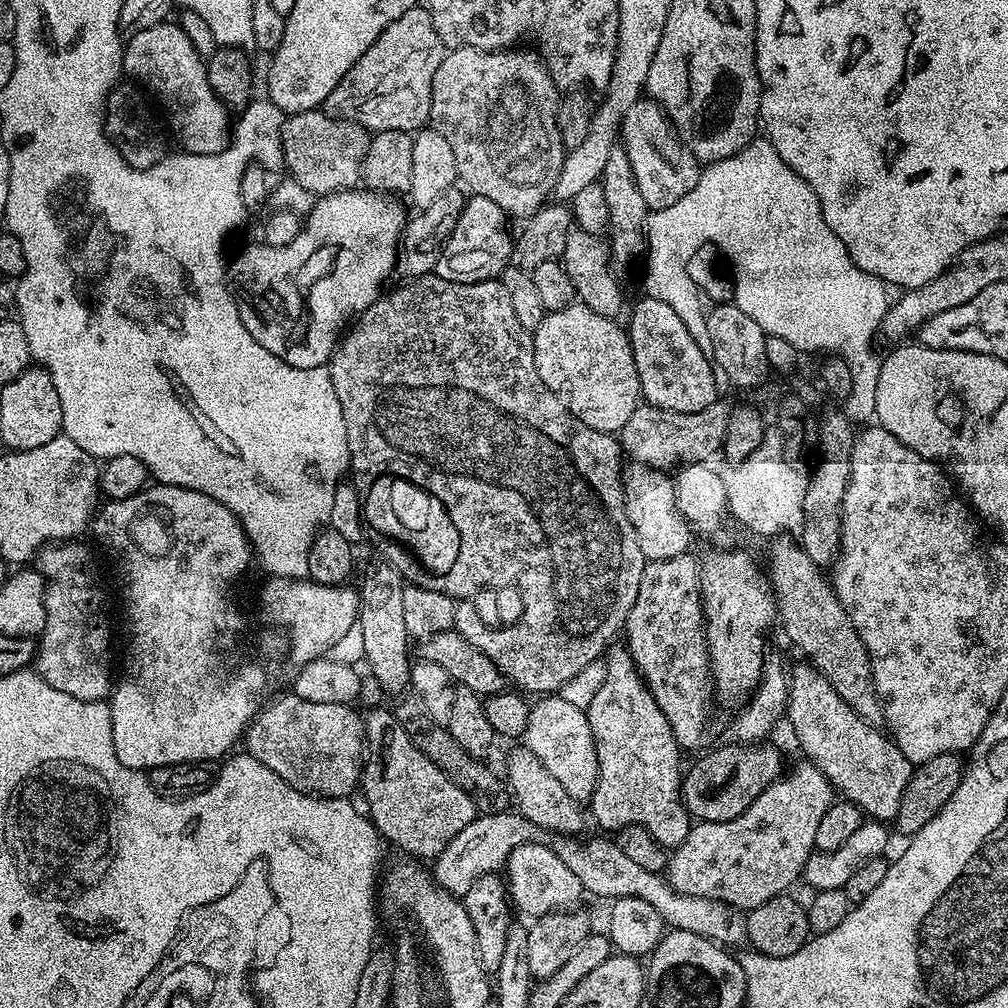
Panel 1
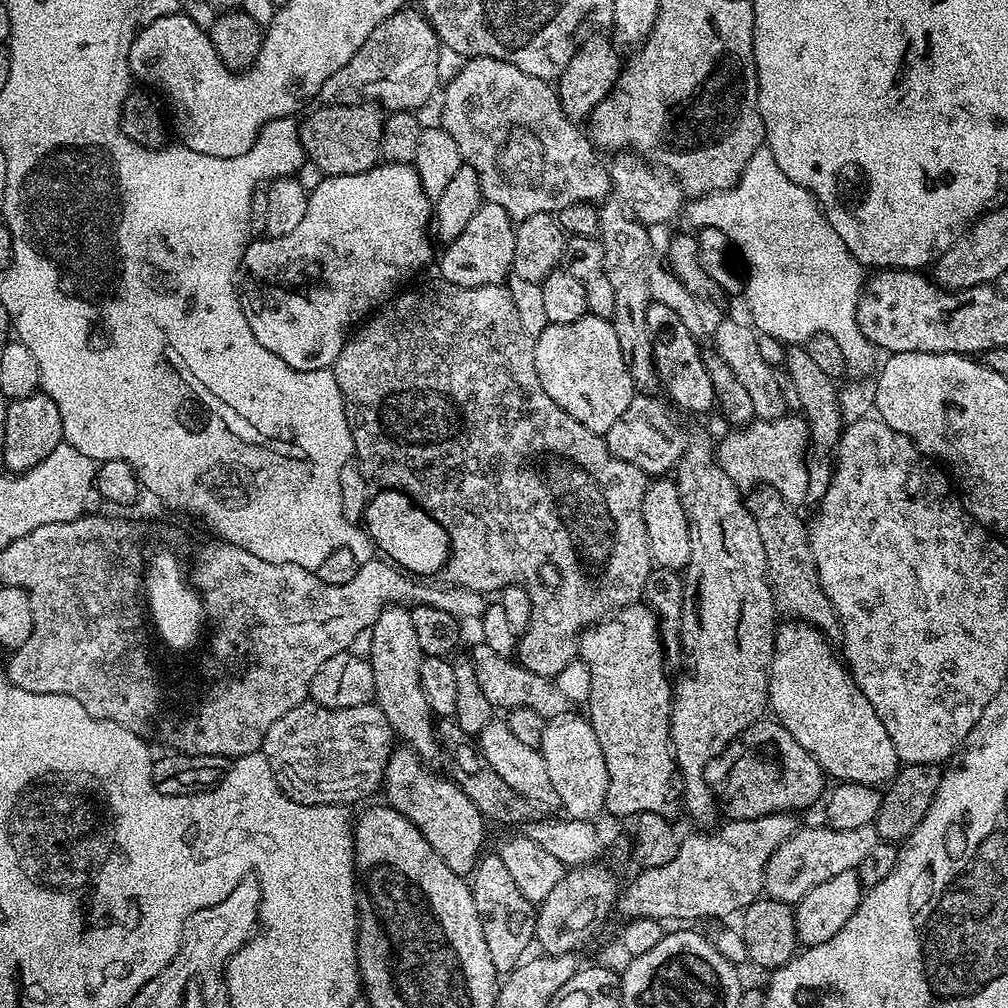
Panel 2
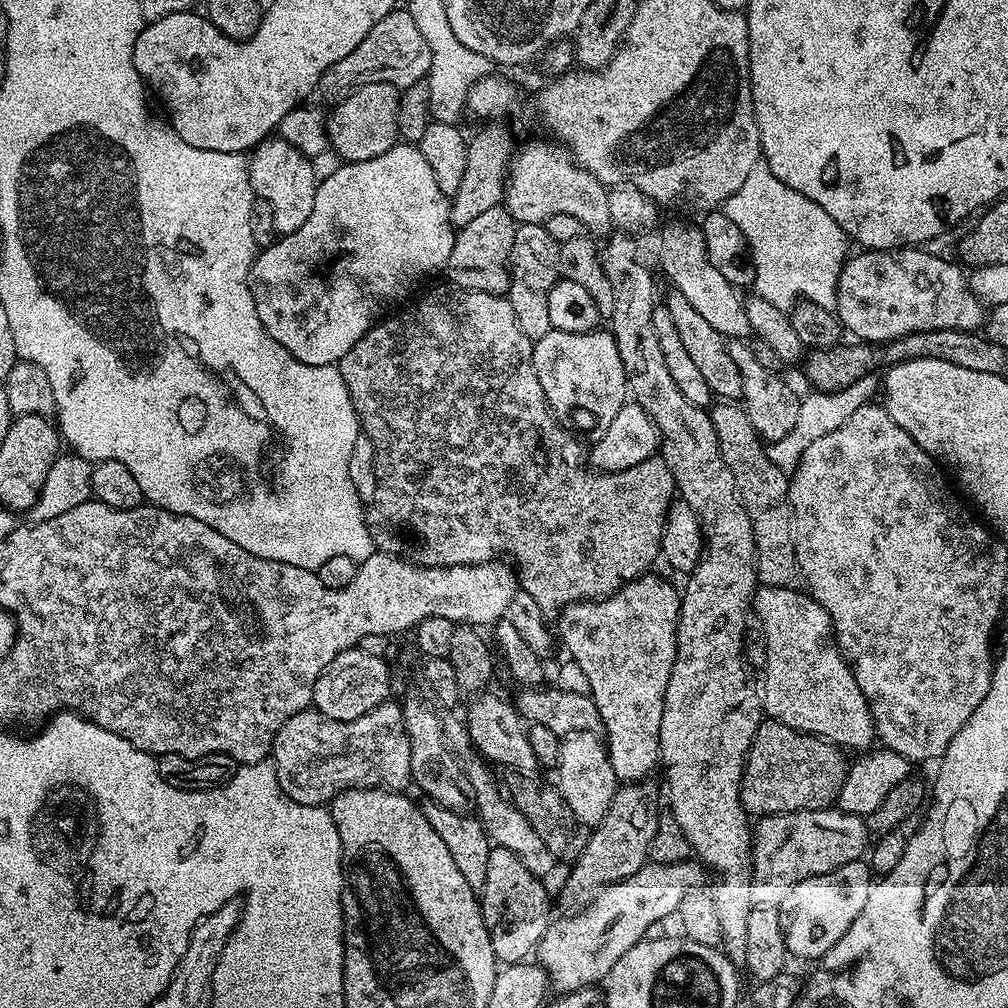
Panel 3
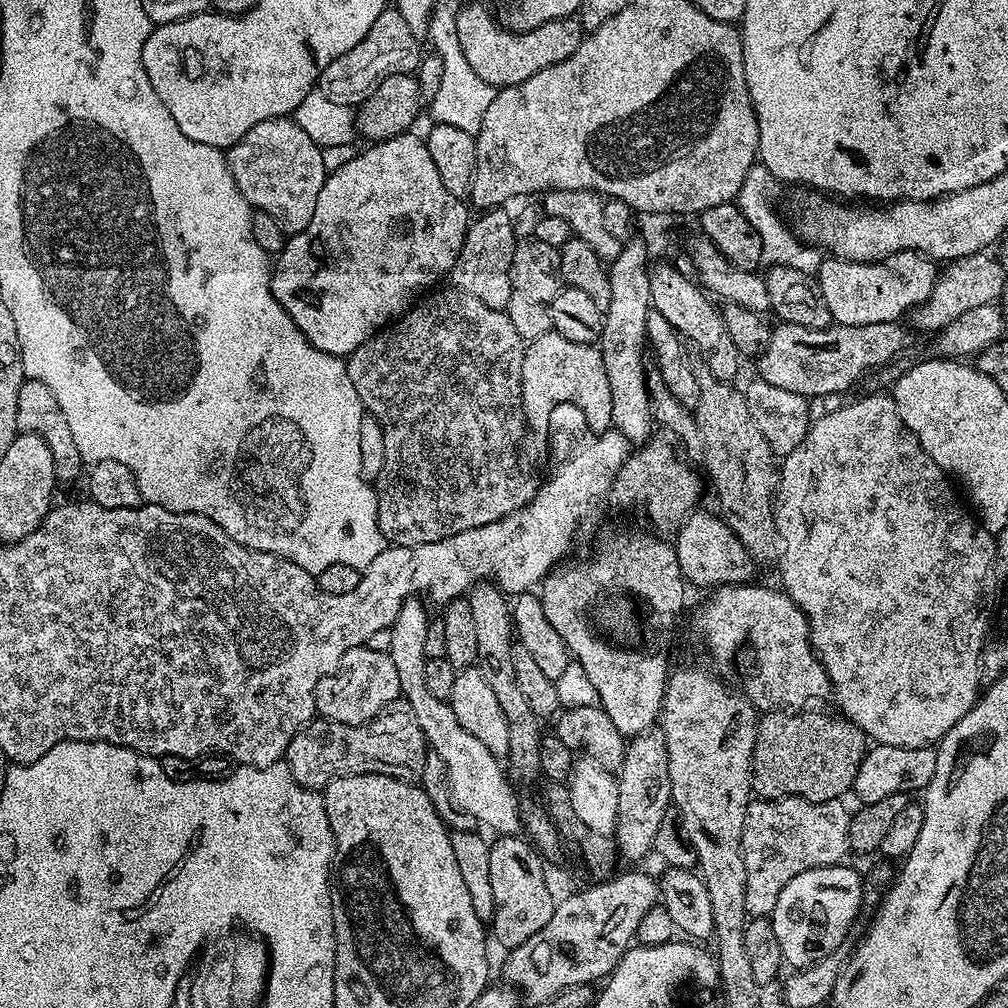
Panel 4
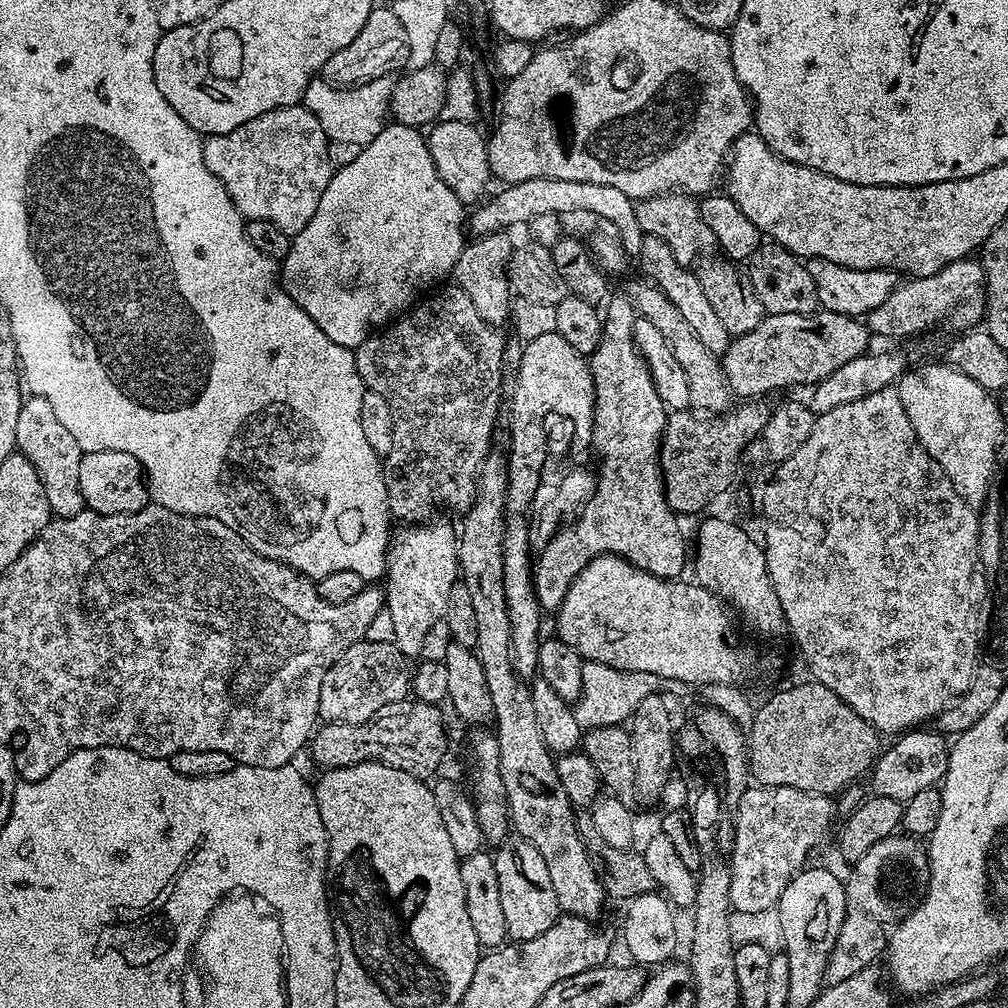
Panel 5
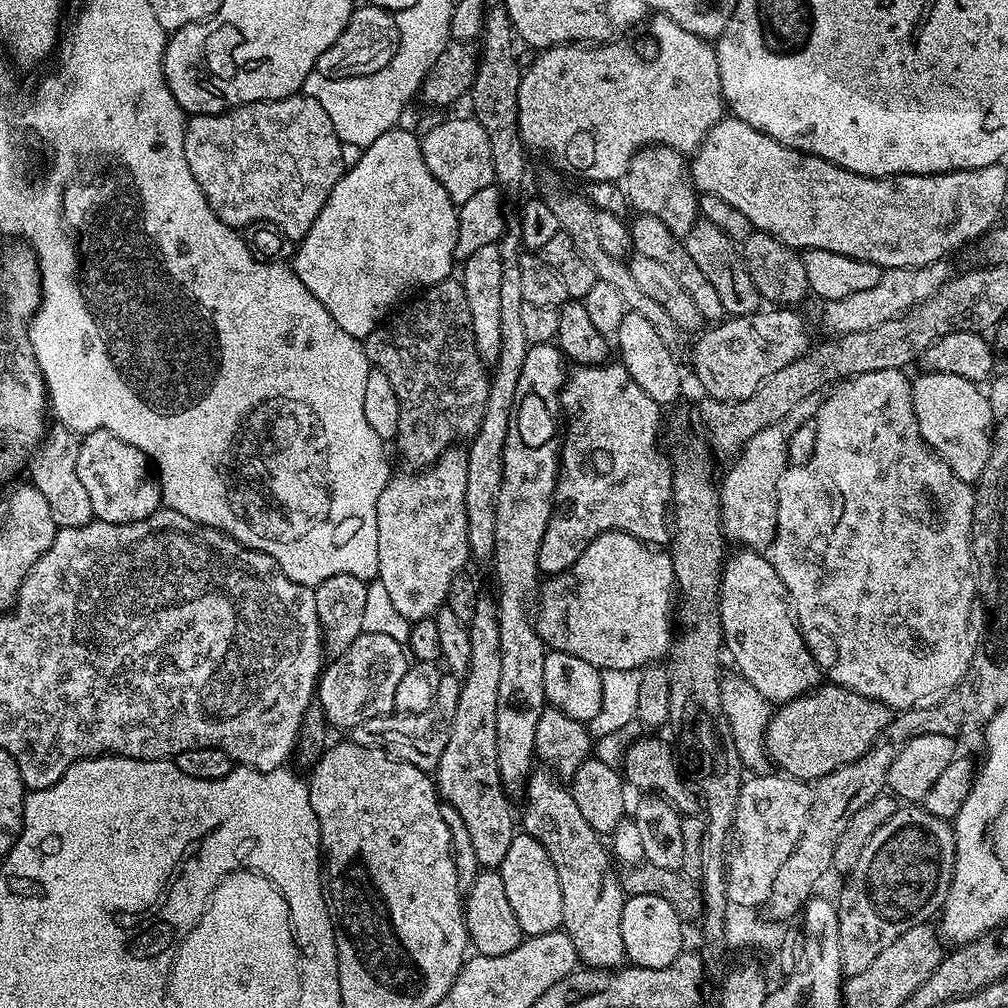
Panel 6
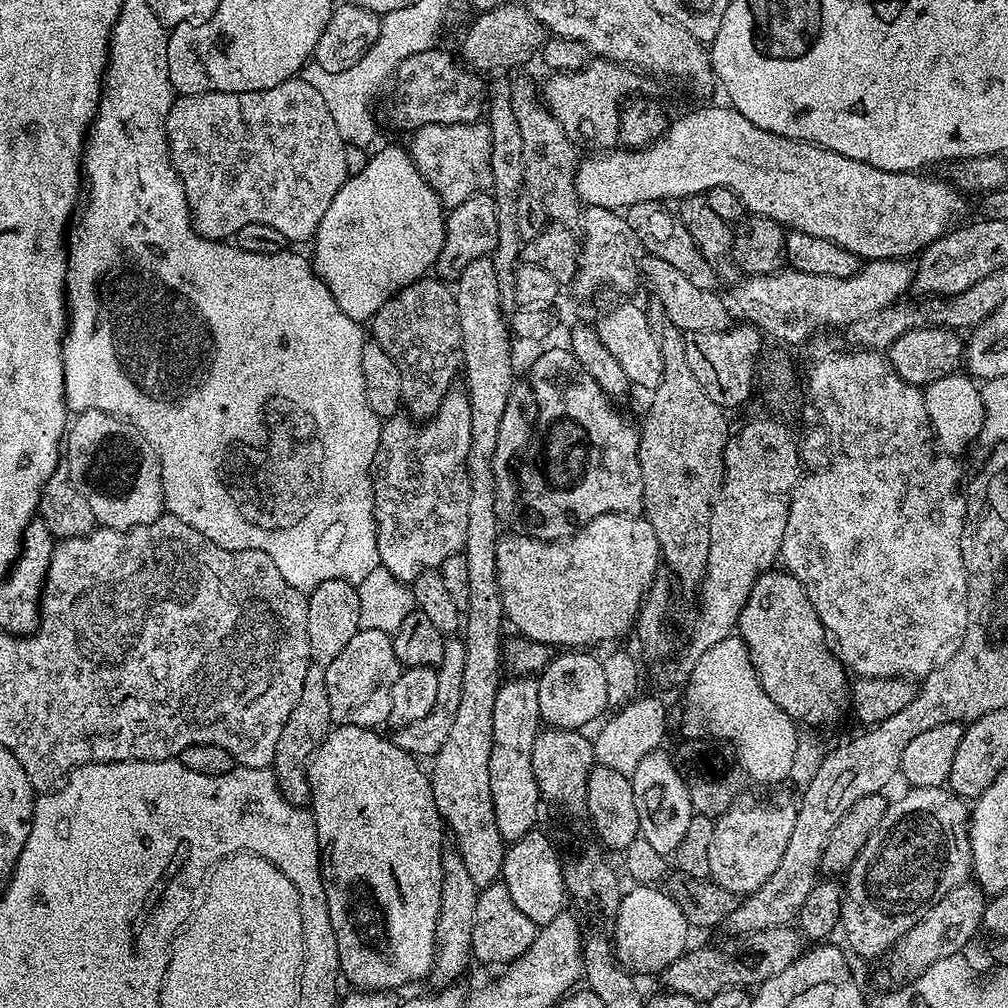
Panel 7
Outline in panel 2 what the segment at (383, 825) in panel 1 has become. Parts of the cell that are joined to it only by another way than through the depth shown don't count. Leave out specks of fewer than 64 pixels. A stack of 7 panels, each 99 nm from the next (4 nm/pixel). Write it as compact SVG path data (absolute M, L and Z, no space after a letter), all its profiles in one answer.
M400 746L393 751L388 765L384 771L384 783L382 793L387 803L398 814L410 818L414 826L438 850L440 857L454 870L454 874L465 878L471 877L476 871L476 861L482 855L480 847L484 844L484 823L486 817L484 813L470 802L470 798L455 780L445 778L439 780L432 772L427 772L425 761L421 760L411 748Z

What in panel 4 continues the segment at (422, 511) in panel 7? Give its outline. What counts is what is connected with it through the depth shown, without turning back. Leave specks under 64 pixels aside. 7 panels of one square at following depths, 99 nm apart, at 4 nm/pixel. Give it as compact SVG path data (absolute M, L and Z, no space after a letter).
M410 598L398 610L398 618L392 623L390 634L389 658L398 669L398 686L400 694L414 710L414 718L418 718L418 726L422 726L422 734L427 747L442 762L446 762L446 774L450 778L452 792L460 799L462 806L474 814L477 825L493 828L500 836L514 836L522 828L522 800L516 797L513 781L506 775L505 765L501 757L490 754L470 730L465 730L462 722L454 715L454 710L442 698L434 698L426 686L426 630L430 613L424 609L425 601Z

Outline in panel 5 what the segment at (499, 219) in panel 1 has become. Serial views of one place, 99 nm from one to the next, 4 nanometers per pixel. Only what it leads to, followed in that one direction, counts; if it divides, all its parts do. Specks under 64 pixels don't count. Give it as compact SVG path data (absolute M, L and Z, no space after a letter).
M502 231L469 239L458 258L454 273L455 287L466 290L466 294L470 294L470 302L474 302L474 310L482 314L486 323L497 326L509 323L514 299L512 287L508 281L508 263L512 257L514 241L508 236L511 235L507 231Z

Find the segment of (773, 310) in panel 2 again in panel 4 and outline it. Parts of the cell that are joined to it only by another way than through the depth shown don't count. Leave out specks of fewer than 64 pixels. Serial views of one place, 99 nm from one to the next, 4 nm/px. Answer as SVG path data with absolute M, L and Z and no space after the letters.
M757 162L746 174L746 182L742 182L742 190L734 202L742 210L742 214L746 214L750 226L758 230L758 238L762 238L762 254L769 265L815 273L822 261L821 249L801 240L790 227L789 221L784 221L776 213L776 188L778 189L778 181L772 177L770 170L766 170L764 164Z

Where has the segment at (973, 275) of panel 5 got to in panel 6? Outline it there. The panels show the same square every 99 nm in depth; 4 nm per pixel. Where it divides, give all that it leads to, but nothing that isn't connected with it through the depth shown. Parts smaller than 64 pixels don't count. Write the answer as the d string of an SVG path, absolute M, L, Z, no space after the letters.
M942 259L921 268L885 268L875 286L870 286L870 290L850 294L850 298L823 301L824 309L820 312L820 320L832 331L829 333L836 336L858 334L858 330L874 330L874 326L882 326L884 322L890 322L904 312L909 312L914 306L926 302L930 294L934 294L946 281L951 280L954 269L948 263L947 259Z

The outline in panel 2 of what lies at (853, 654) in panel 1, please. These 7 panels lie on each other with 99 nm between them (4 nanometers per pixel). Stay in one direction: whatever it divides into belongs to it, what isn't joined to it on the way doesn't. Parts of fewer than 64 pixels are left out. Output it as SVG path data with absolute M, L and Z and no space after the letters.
M760 486L752 494L752 497L747 497L746 503L758 522L762 550L766 550L768 582L772 585L772 596L776 600L777 609L781 613L789 612L789 617L812 624L829 638L835 637L834 634L840 632L840 621L836 618L830 598L826 598L826 590L822 590L814 554L808 545L805 521L800 521L800 516L796 513L799 511L793 505L787 504L774 489Z

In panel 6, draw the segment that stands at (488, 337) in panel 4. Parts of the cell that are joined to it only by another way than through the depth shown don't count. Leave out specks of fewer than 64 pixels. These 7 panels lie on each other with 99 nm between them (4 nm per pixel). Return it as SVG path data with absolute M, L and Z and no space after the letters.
M449 278L443 280L441 284L435 284L433 288L423 289L412 302L413 304L409 308L401 307L395 314L389 315L388 319L383 324L379 324L369 336L363 337L362 343L368 355L369 365L372 368L382 370L382 374L386 374L386 378L390 378L390 386L394 386L394 394L398 394L398 434L394 441L394 447L400 451L401 458L409 464L409 469L423 470L428 465L433 464L445 450L453 447L457 442L467 441L476 435L478 426L482 422L482 414L486 414L486 398L488 397L490 372L485 365L484 359L478 354L478 346L474 342L472 323L470 322L470 306L466 302L464 285L459 279Z

